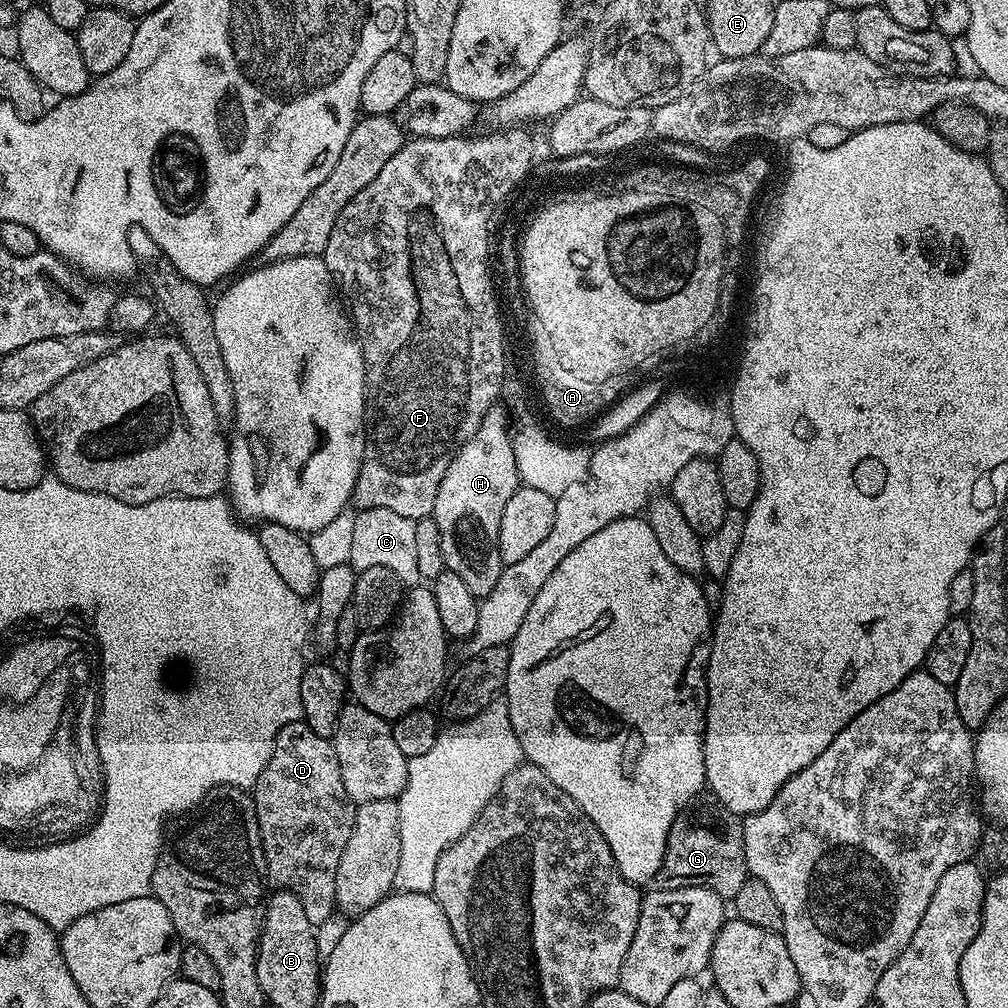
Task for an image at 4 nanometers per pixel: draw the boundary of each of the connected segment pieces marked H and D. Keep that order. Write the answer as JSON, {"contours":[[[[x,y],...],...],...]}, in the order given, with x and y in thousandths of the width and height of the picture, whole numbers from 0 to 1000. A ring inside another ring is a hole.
{"contours":[[[[489,403],[470,432],[452,447],[438,474],[438,482],[435,482],[435,494],[431,494],[428,512],[435,518],[435,527],[438,530],[441,564],[454,569],[466,589],[473,593],[484,591],[490,581],[494,581],[498,563],[492,545],[494,522],[498,522],[502,498],[506,498],[506,493],[518,482],[510,458],[508,434],[499,407]]],[[[301,716],[281,722],[272,736],[268,756],[264,756],[260,768],[256,768],[254,781],[249,783],[248,789],[254,797],[265,872],[269,876],[271,873],[275,882],[292,886],[310,917],[315,919],[323,915],[323,911],[334,904],[335,855],[339,855],[339,843],[343,843],[343,835],[347,835],[354,803],[354,799],[343,788],[343,780],[339,780],[339,764],[335,760],[333,741],[329,739],[328,733],[312,728],[312,724],[308,724],[308,720]]]]}

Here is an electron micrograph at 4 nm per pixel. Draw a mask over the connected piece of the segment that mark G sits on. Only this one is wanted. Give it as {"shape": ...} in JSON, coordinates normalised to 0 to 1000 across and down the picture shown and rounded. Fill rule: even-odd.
{"shape":[[[691,797],[669,812],[653,873],[661,881],[699,881],[725,891],[744,872],[738,842],[738,819],[735,811],[720,804],[717,798],[705,797]]]}

